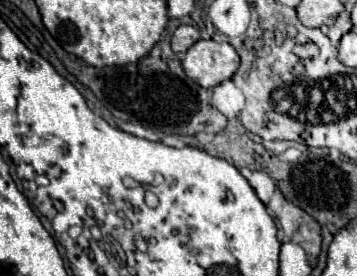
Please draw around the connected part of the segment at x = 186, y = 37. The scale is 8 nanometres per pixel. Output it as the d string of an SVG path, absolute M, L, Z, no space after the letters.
M179 26L175 32L173 32L173 38L171 38L171 48L175 52L187 52L197 40L201 38L199 30L195 26Z

